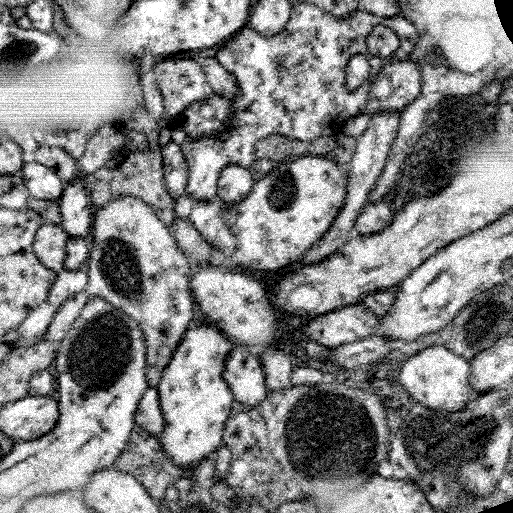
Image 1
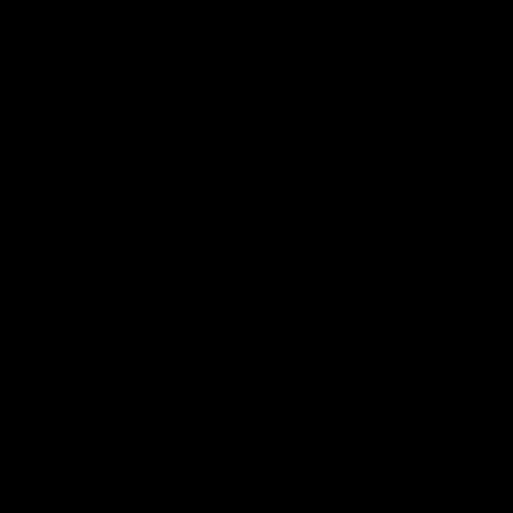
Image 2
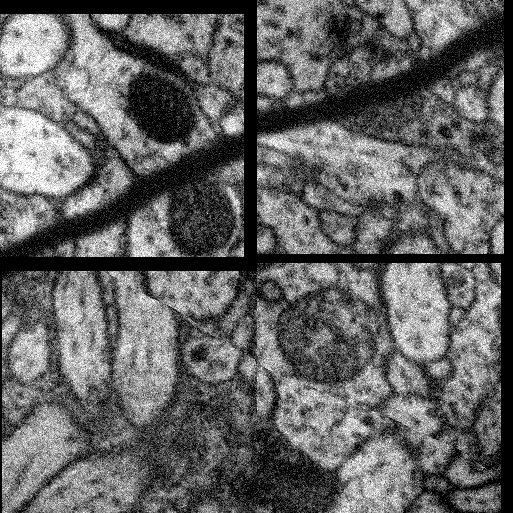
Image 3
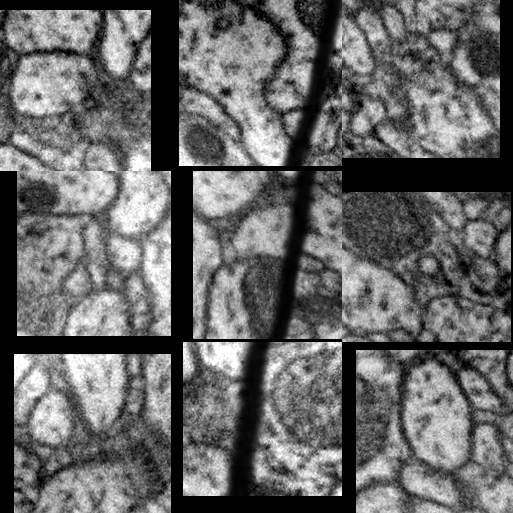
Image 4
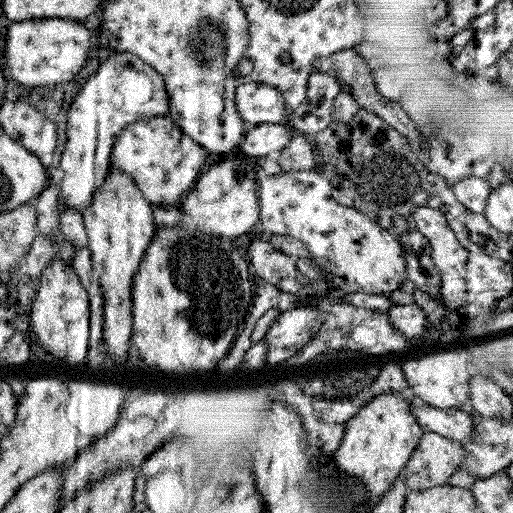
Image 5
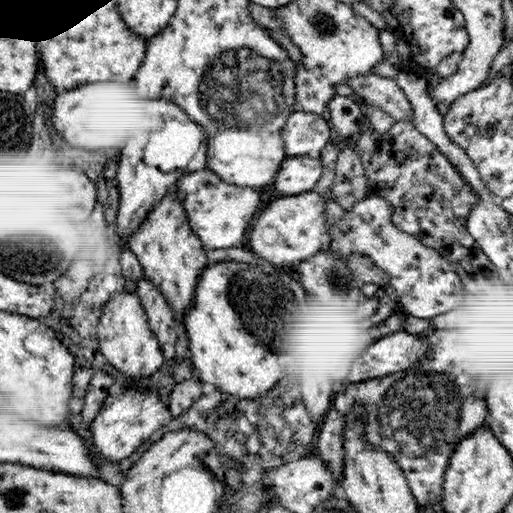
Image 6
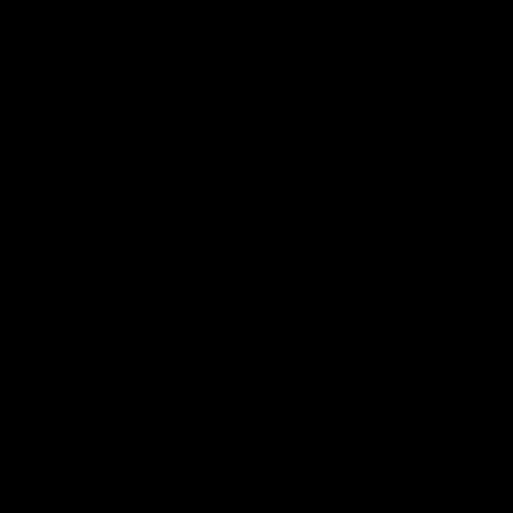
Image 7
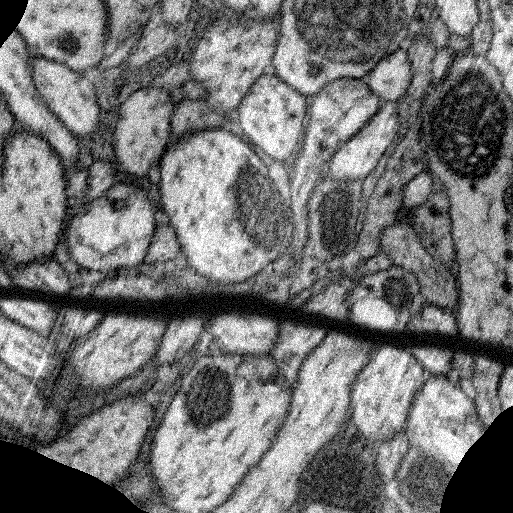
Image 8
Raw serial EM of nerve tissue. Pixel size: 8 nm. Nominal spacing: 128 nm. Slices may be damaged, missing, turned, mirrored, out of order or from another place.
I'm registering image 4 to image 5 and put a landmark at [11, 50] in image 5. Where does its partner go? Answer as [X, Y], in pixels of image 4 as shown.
[28, 77]

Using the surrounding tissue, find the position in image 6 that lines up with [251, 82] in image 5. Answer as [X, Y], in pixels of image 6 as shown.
[290, 119]

